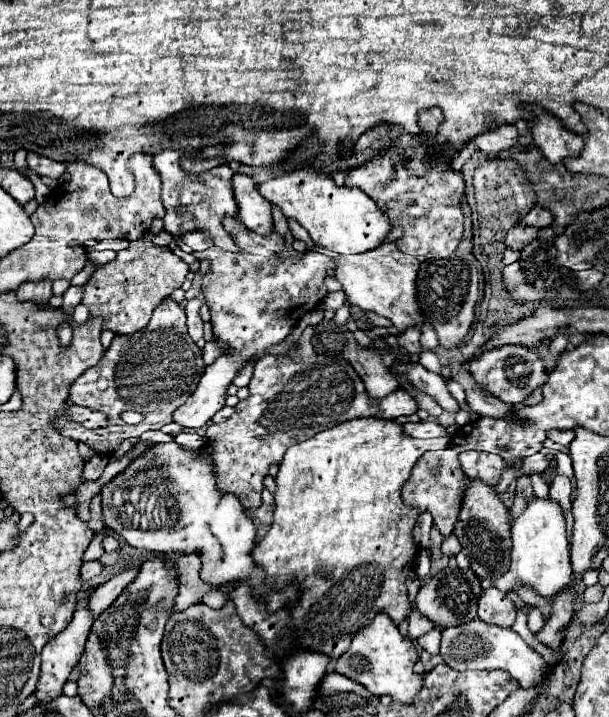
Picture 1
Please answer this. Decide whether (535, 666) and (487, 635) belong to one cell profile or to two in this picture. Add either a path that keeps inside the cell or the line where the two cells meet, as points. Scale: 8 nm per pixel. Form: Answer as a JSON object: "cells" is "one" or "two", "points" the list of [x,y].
{"cells":"one","points":[[522,651]]}

